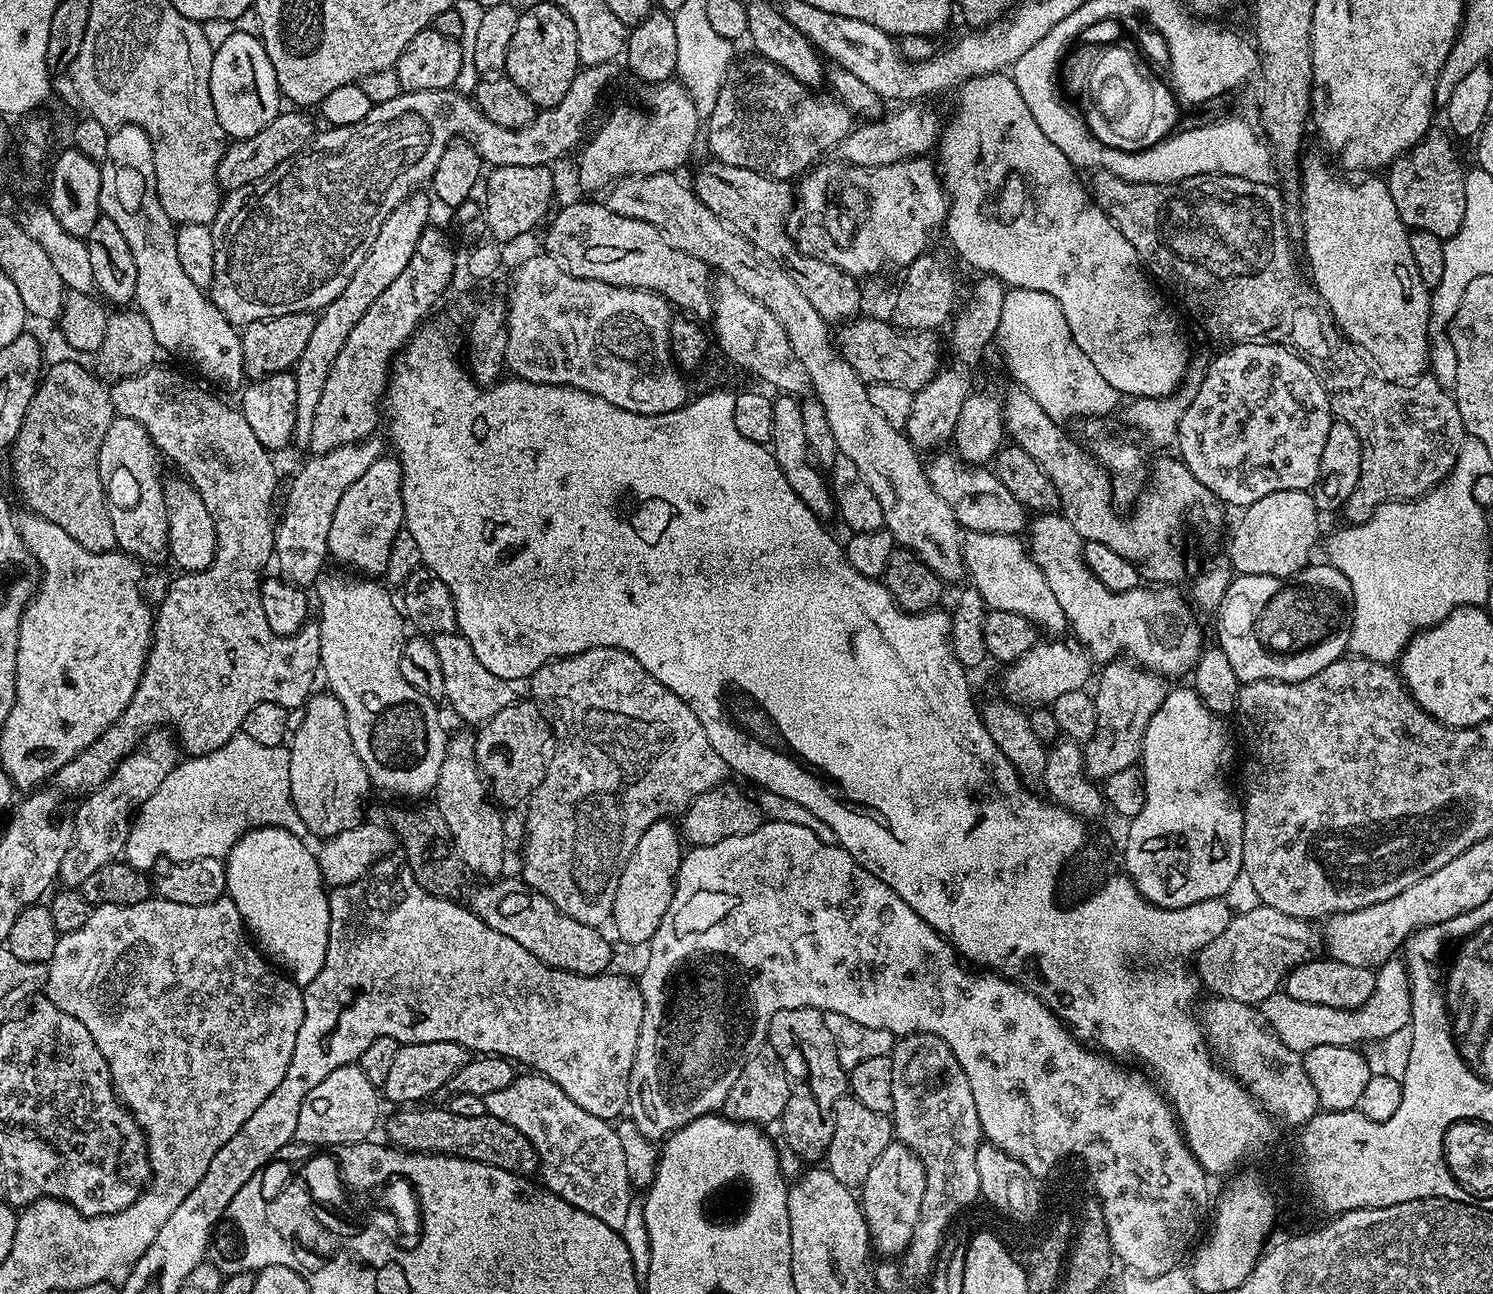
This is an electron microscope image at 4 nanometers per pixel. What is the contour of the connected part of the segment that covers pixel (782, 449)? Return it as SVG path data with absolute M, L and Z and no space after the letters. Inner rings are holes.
M780 394L772 401L774 412L774 426L772 427L772 438L770 451L776 464L782 470L786 482L790 482L790 490L806 502L806 506L817 516L821 522L828 522L836 516L836 503L832 500L832 490L827 479L824 480L821 469L815 463L810 462L806 433L802 426L801 401L795 396Z

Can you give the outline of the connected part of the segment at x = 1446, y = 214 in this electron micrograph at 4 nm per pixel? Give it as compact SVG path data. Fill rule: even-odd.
M1430 130L1420 142L1408 151L1403 152L1397 160L1392 161L1386 172L1390 198L1394 198L1394 206L1398 206L1398 214L1409 230L1426 230L1430 234L1438 234L1440 240L1448 240L1462 228L1462 218L1466 216L1466 168L1460 165L1456 157L1453 137L1447 131Z

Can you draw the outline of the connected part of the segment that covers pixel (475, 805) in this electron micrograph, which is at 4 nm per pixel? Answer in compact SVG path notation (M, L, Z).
M453 735L449 739L446 758L442 758L442 768L438 770L435 796L434 806L442 818L446 818L446 826L450 826L450 838L465 869L471 875L473 872L480 876L476 878L499 877L496 875L504 868L504 820L496 813L497 805L486 791L486 781L476 763L476 745L471 735Z

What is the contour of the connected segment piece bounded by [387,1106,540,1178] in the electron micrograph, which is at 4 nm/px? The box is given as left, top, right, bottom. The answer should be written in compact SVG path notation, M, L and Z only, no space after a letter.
M408 1106L396 1110L389 1118L387 1139L395 1147L405 1152L435 1152L437 1156L457 1156L463 1160L482 1162L486 1166L498 1166L507 1172L515 1172L521 1178L531 1177L531 1172L539 1169L540 1156L530 1138L526 1138L522 1130L510 1126L510 1122L502 1122L502 1118L487 1114L466 1118L454 1114L446 1106L424 1107L428 1106Z

